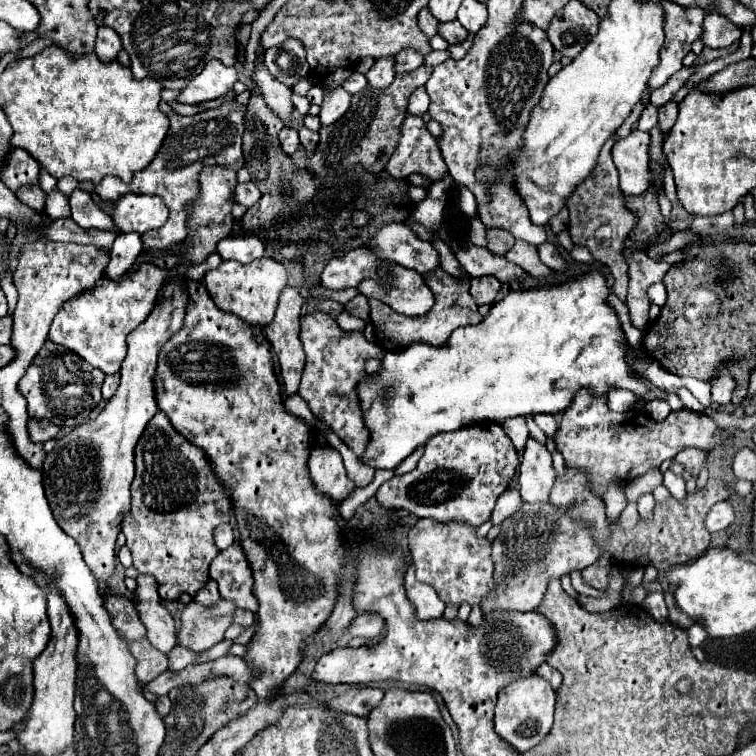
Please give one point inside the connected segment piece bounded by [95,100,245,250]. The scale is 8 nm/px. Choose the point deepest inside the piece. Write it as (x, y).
(213, 138)

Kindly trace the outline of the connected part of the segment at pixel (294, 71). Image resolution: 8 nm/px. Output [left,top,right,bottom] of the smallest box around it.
[265,40,309,88]

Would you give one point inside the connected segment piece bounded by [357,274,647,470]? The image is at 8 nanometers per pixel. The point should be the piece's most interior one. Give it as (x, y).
(537, 348)

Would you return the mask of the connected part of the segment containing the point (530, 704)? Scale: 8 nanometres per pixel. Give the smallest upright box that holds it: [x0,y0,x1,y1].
[495,674,555,752]

